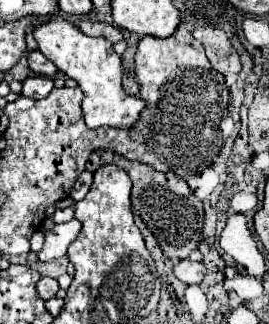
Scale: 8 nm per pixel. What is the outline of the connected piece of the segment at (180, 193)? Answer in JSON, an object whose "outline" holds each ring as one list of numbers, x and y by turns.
{"outline":[[112,151,94,153,90,157,88,167,92,171,96,171,96,165,108,165,108,163,118,165,120,169,124,169,130,175,130,179,134,183,134,187,132,187,132,209,134,209,136,215,142,217,146,227,158,239,160,249,164,251,164,255,170,261,186,259,196,249,196,245,200,241,200,235,202,235,202,223,204,223,202,203,190,191,188,183,184,179,176,177,174,173,158,173,158,171,150,169,148,165,128,161,128,159,120,157,118,153,112,153]]}

